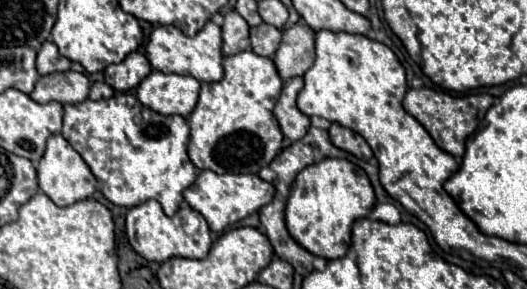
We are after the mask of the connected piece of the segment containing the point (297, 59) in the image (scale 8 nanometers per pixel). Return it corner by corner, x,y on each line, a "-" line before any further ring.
298,23
284,29
282,43
272,61
284,81
304,75
314,63
314,31

